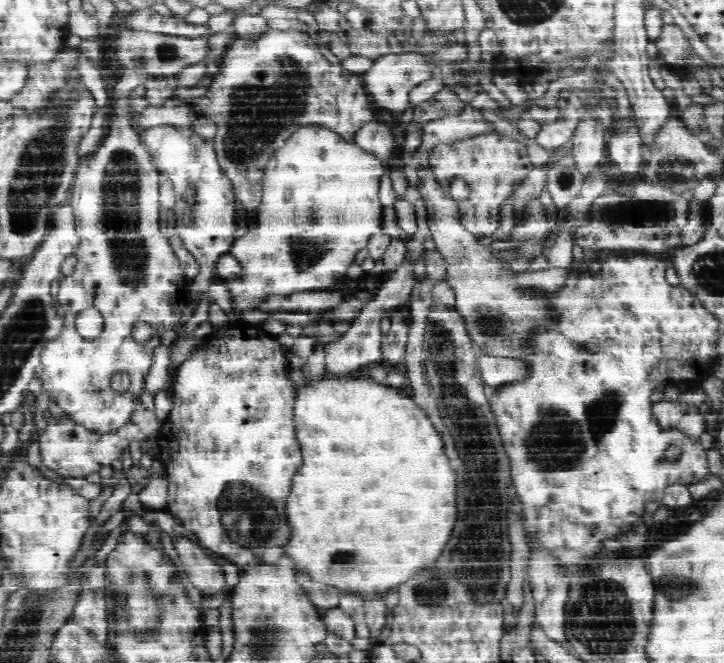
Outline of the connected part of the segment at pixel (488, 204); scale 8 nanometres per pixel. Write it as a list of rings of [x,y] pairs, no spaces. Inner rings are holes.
[[[498,132],[478,135],[471,140],[436,146],[430,154],[429,173],[435,178],[440,192],[458,207],[458,218],[467,231],[482,236],[494,234],[502,226],[502,207],[508,202],[520,183],[534,168],[528,157],[528,148],[521,142],[503,137]],[[460,178],[468,186],[466,200],[454,200],[450,194],[452,182]]]

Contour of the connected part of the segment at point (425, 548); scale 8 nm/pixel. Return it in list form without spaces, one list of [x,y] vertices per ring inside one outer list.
[[[325,370],[325,374],[317,379],[306,379],[306,382],[295,384],[292,411],[296,440],[302,450],[302,466],[290,478],[290,492],[286,496],[286,506],[284,506],[286,524],[290,526],[290,536],[286,540],[286,546],[282,546],[282,552],[284,552],[282,556],[294,560],[297,572],[304,572],[312,580],[336,587],[342,593],[362,594],[366,596],[364,598],[366,601],[380,596],[388,588],[396,588],[398,582],[402,584],[404,580],[408,580],[418,568],[422,568],[428,562],[434,562],[440,556],[444,542],[448,542],[450,528],[456,518],[455,471],[450,468],[450,461],[442,450],[440,436],[414,400],[400,394],[398,388],[374,382],[370,377],[336,375]]]

